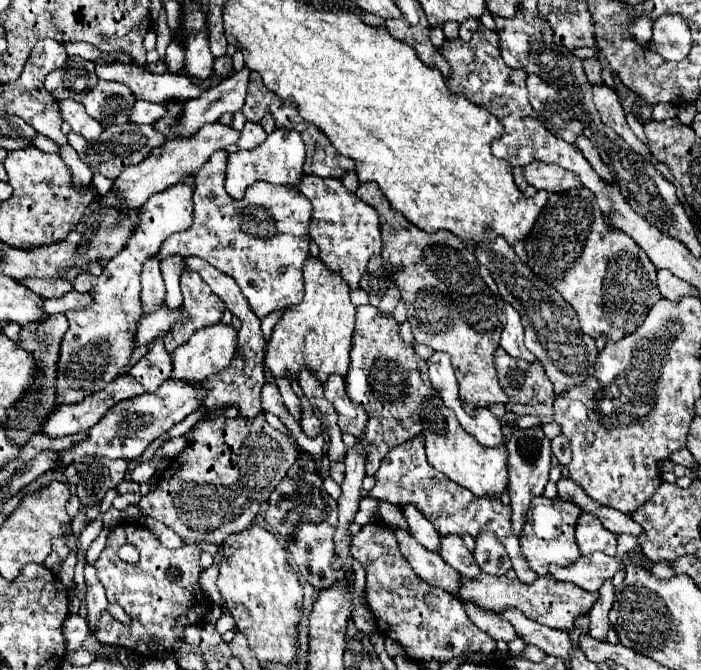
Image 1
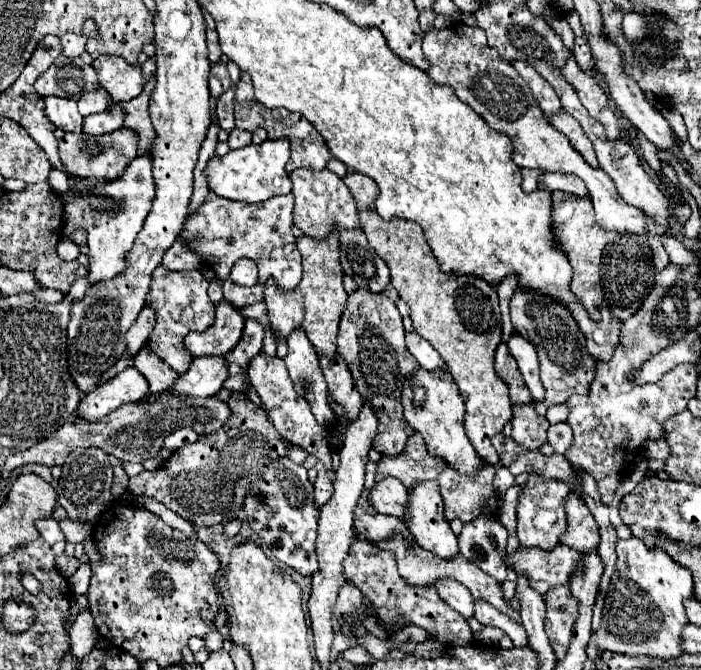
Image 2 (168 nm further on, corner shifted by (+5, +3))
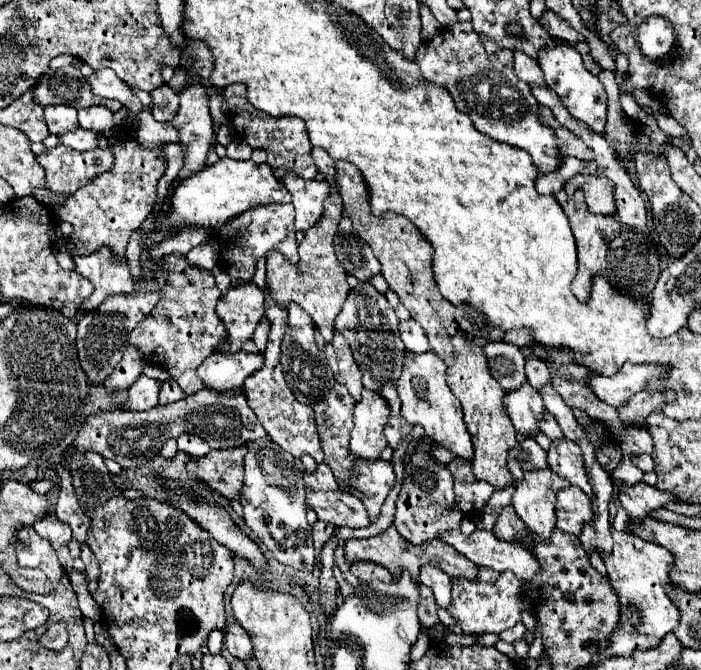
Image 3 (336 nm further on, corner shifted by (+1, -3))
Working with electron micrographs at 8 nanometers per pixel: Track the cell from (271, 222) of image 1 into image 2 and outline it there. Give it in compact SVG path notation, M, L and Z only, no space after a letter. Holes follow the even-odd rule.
M208 192L206 200L196 208L196 212L192 212L180 232L180 240L184 244L188 244L188 248L192 248L192 252L196 252L202 262L212 268L216 272L216 276L220 276L222 280L222 290L224 290L224 298L226 302L234 304L234 306L250 306L256 302L264 302L264 288L266 282L270 278L276 280L276 286L282 288L282 292L292 292L300 280L302 280L302 266L300 266L300 252L296 248L296 238L292 234L292 208L294 208L294 196L292 194L284 194L284 196L270 196L264 202L256 202L256 204L246 204L246 202L234 202L234 200L226 200L216 196L214 192ZM240 258L250 258L258 264L258 282L252 288L244 288L238 286L230 280L230 272L236 264L236 260Z

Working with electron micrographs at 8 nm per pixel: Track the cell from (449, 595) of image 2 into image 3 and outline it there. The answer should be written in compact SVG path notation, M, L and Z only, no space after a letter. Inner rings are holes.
M422 566L420 568L420 584L432 588L438 606L442 606L442 608L448 608L450 606L450 592L452 592L450 578L440 568Z

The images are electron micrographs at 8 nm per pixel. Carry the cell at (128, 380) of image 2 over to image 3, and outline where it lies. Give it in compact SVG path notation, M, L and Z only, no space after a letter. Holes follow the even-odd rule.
M142 374L128 390L128 402L124 410L150 410L152 406L158 404L158 394L160 382Z

